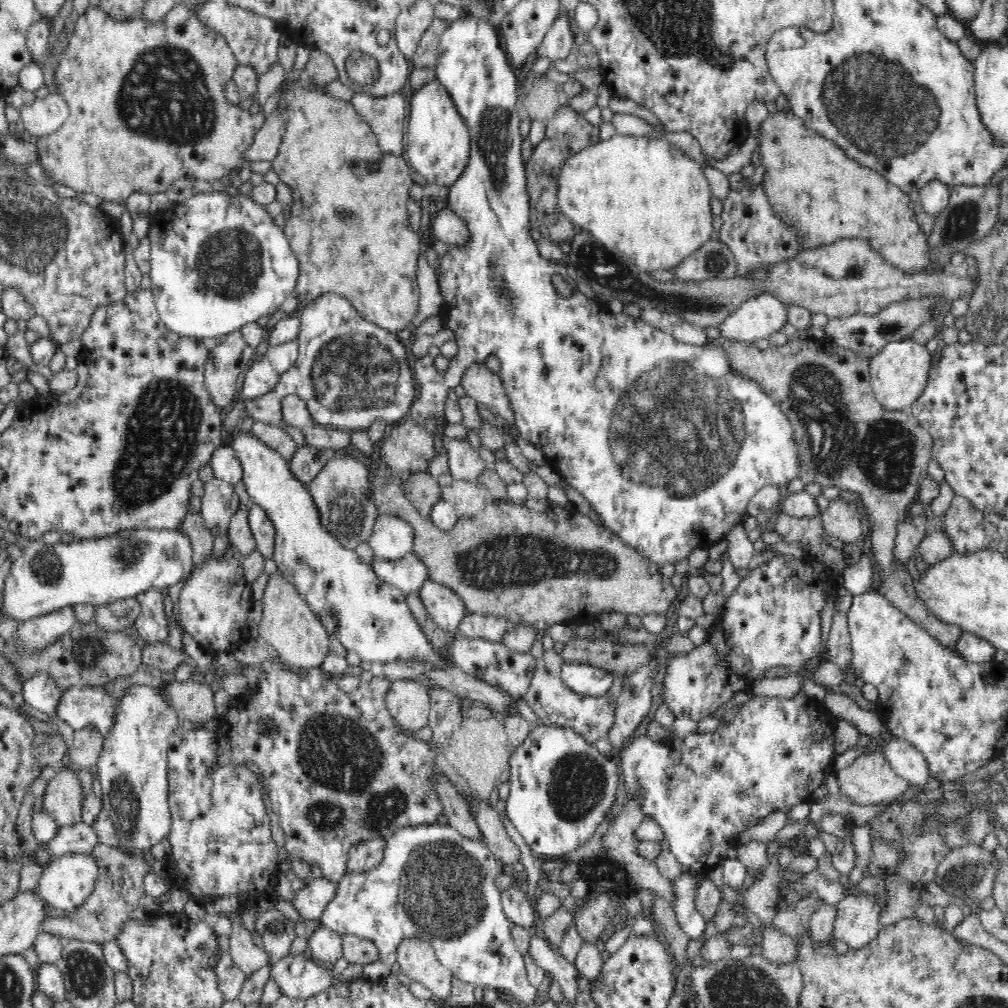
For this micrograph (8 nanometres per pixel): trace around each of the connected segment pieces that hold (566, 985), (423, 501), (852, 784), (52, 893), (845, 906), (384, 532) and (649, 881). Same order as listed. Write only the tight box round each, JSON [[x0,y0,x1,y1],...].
[[529,936,580,1004],[407,472,442,518],[833,754,909,806],[37,853,98,912],[832,891,888,951],[368,513,413,561],[602,796,674,900]]

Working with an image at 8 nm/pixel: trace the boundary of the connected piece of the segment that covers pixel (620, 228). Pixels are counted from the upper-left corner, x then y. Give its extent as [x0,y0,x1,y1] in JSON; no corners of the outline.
[557,133,712,272]

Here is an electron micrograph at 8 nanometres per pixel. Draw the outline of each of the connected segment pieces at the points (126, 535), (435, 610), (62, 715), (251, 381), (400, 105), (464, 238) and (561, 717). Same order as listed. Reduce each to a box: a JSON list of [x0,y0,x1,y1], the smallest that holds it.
[[4,529,193,622],[418,578,467,635],[55,685,120,739],[239,356,280,399],[351,91,408,155],[431,208,470,246],[524,664,615,744]]

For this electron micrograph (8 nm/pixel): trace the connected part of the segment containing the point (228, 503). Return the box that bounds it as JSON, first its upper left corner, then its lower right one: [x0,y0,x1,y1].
[201,479,238,537]

